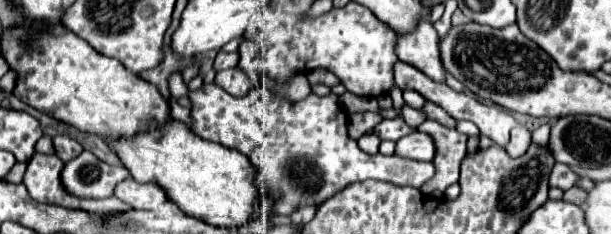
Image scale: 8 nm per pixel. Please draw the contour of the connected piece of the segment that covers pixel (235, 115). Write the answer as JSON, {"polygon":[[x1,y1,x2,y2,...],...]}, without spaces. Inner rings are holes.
{"polygon":[[214,82,204,84,200,90,190,92,190,116,194,120,194,132,200,138,248,156,258,168,258,186,262,194,278,198,278,214,292,214,304,204,318,206,352,182,374,178,396,186,422,188,434,176,432,162,418,162,398,154,370,156,362,152,356,140,346,132,348,114,336,94,310,94,294,102,288,110,272,110,272,98,266,100,266,92,268,88,260,86,252,88,244,98,232,98]]}

